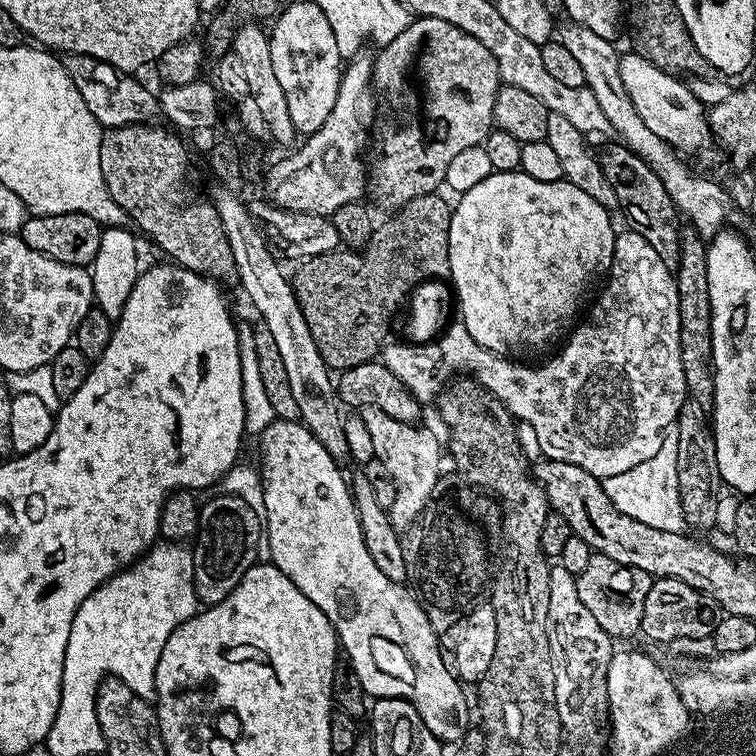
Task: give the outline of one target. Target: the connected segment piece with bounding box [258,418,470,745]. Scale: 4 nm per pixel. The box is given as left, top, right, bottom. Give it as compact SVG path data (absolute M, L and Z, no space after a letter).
M274 419L258 436L258 442L260 442L258 471L260 480L264 484L265 498L265 514L262 520L266 525L266 539L270 544L271 563L275 564L278 570L282 570L282 574L286 574L290 578L290 582L294 582L294 586L298 586L298 590L302 590L302 594L306 594L306 598L310 598L310 602L314 602L314 606L318 606L318 610L322 610L322 614L326 614L326 618L332 623L332 629L336 631L336 638L343 655L345 652L349 662L352 663L352 672L356 675L356 680L360 683L362 691L369 692L372 696L380 696L379 698L384 700L405 700L408 704L412 704L414 710L418 710L426 730L430 730L430 734L434 734L445 745L452 743L455 745L457 742L463 741L470 731L468 700L464 697L465 685L461 683L455 671L450 667L449 661L440 647L440 639L436 637L436 632L428 621L428 615L424 613L423 603L404 584L386 578L386 574L382 574L382 570L378 570L374 558L370 558L370 550L366 550L362 526L358 522L358 514L352 501L352 489L346 476L344 480L343 474L340 473L341 465L332 459L326 446L322 446L322 442L318 442L318 438L314 438L312 431L300 420Z

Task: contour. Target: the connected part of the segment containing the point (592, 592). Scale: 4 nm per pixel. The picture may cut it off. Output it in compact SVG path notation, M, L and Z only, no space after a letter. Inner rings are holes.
M594 554L586 570L582 570L582 574L576 577L578 598L582 598L582 606L590 610L598 626L602 626L608 636L619 638L637 635L640 632L642 610L646 606L646 594L650 594L653 579L642 570L614 562L614 558Z

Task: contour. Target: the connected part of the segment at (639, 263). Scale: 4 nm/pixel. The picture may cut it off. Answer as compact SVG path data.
M620 230L616 234L614 258L606 283L604 293L588 312L588 320L581 319L573 327L563 341L564 349L557 356L549 355L545 364L517 362L478 346L462 322L449 323L435 342L385 343L382 363L394 370L398 382L411 390L414 398L424 406L439 397L449 383L452 371L477 380L490 390L490 394L494 394L494 398L503 402L517 421L530 423L547 459L574 462L574 466L582 466L582 470L601 478L622 474L638 466L638 462L646 462L646 458L654 458L654 454L658 454L662 442L679 418L688 390L679 346L679 298L673 269L658 258L658 253L646 238L642 238L642 234Z

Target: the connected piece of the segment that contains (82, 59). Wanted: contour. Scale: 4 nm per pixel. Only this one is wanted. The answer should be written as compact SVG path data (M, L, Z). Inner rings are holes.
M67 53L62 61L67 74L80 90L84 103L103 129L121 128L159 117L161 111L157 93L138 82L137 77L122 75L116 68L99 62L96 58L90 58L89 55Z

